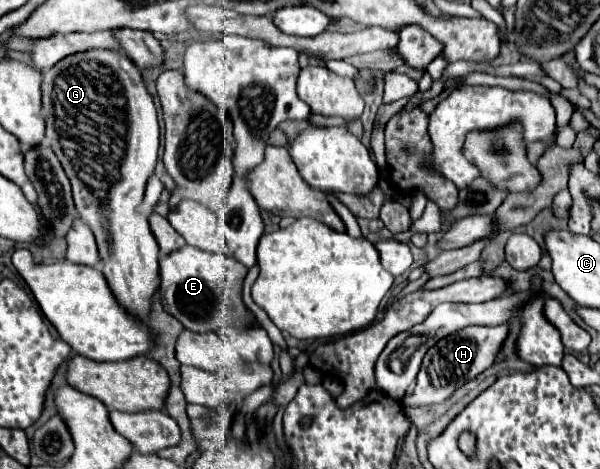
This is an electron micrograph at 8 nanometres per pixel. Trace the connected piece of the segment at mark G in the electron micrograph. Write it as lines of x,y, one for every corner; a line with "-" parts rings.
96,48
70,54
42,74
42,110
46,122
46,140
72,182
74,204
80,218
84,218
86,226
96,236
102,258
100,270
104,272
118,302
128,312
146,318
150,298
158,290
158,244
150,230
148,216
140,210
140,206
144,200
146,182
156,168
160,128
158,110
152,94
146,88
142,72
124,52

